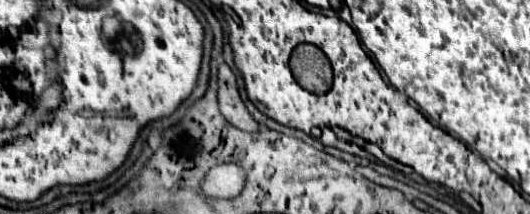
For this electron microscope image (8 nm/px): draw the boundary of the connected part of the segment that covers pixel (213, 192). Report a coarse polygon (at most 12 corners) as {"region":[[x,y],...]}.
{"region":[[238,164],[210,168],[200,180],[208,198],[236,198],[246,182]]}

